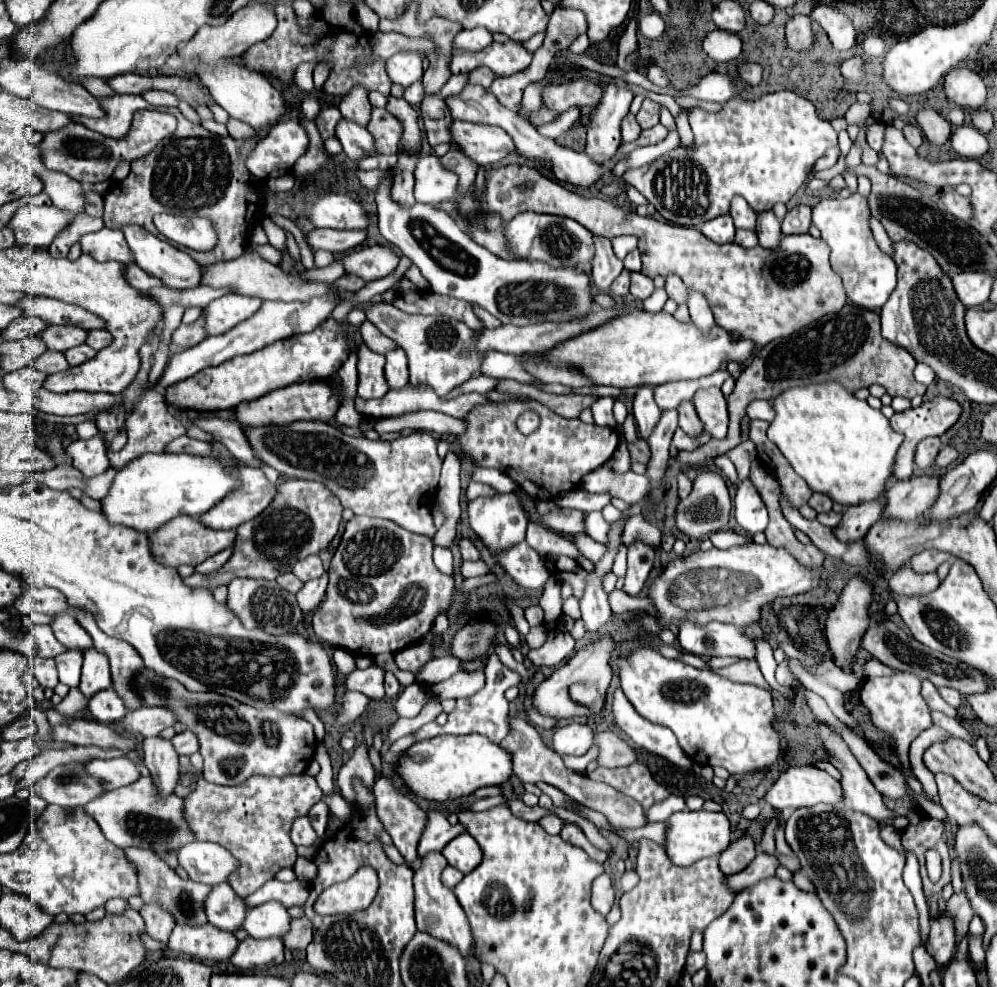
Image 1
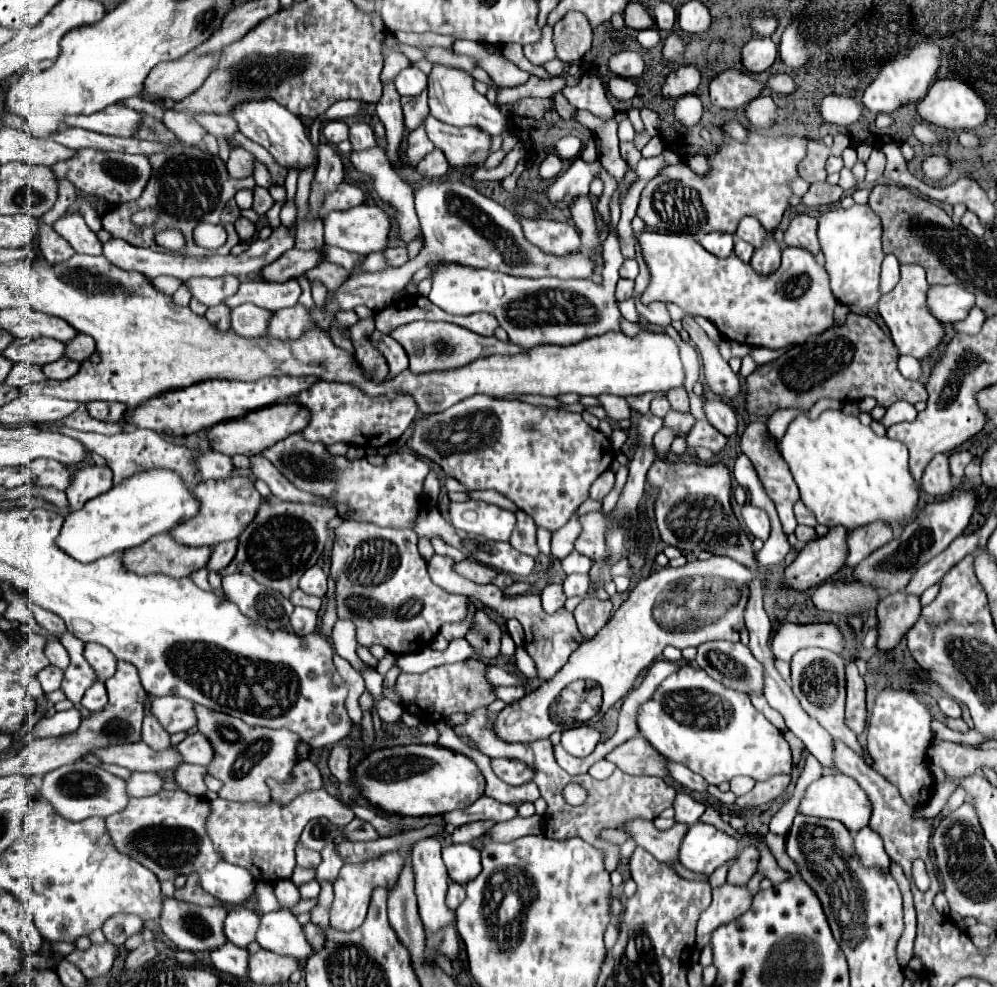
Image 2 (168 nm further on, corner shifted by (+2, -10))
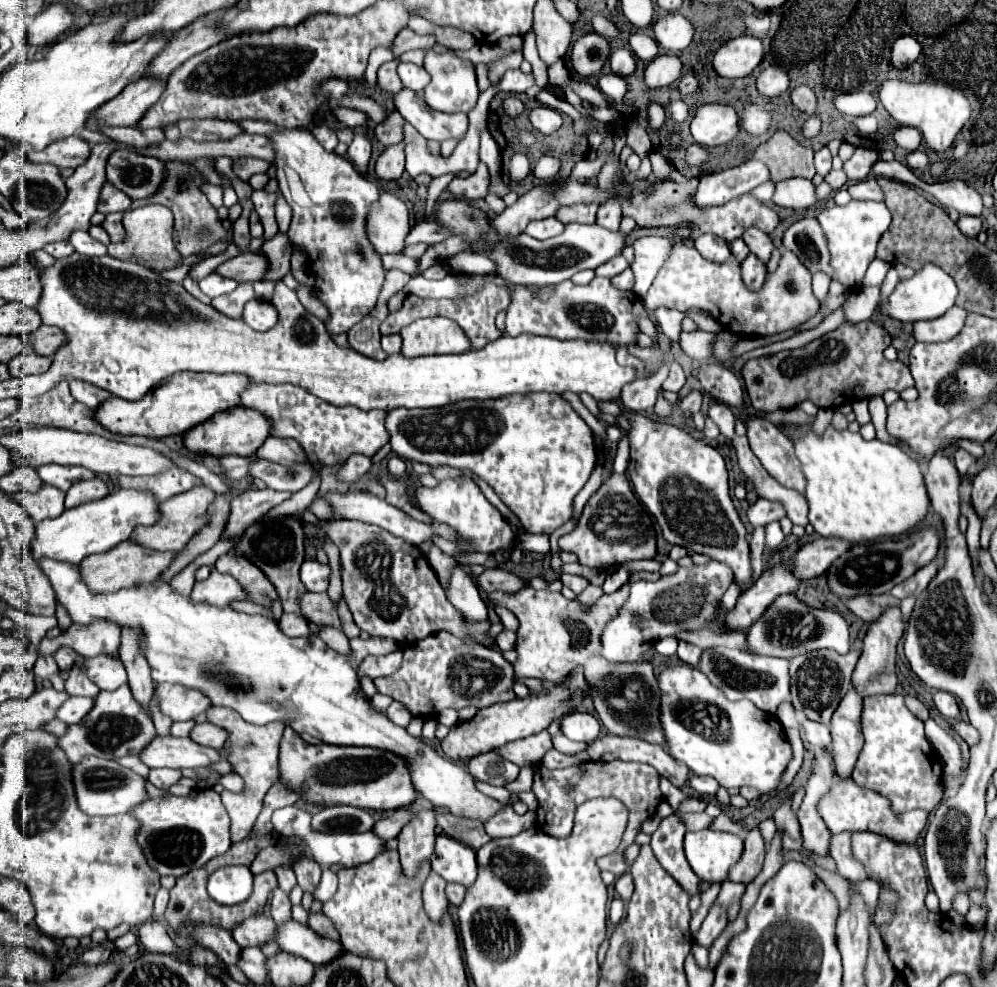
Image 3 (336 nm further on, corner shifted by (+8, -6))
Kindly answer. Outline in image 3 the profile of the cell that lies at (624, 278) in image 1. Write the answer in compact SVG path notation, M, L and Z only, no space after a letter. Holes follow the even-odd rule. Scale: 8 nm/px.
M626 269L626 271L622 271L620 275L612 277L612 285L614 285L616 289L630 291L630 289L634 287L634 273L632 273L632 269Z

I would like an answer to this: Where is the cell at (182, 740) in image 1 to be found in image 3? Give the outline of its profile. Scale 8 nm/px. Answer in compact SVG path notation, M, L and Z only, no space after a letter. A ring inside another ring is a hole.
M198 723L192 733L190 733L192 739L196 739L196 743L200 745L206 745L206 747L214 747L214 749L222 749L226 739L228 739L228 733L226 729L218 727L218 725L210 725L210 723Z

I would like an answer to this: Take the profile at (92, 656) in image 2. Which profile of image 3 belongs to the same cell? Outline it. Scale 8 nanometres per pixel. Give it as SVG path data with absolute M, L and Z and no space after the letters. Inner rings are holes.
M96 619L92 625L72 623L66 631L50 641L44 637L40 643L40 655L48 655L52 643L58 647L72 647L82 657L98 657L98 655L118 655L120 647L120 625L108 619Z

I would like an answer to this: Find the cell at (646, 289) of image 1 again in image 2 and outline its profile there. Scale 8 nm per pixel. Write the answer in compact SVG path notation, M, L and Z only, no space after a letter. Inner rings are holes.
M634 293L634 299L636 299L636 309L638 309L640 317L644 317L646 321L656 323L656 325L660 325L660 327L664 327L664 325L670 323L670 317L668 317L668 311L666 311L666 305L664 305L664 303L644 305L644 303L638 299L638 293Z

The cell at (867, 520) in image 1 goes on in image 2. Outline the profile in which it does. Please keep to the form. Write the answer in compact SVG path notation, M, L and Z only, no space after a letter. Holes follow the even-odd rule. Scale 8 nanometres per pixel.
M834 527L824 537L806 543L796 561L786 569L786 585L802 591L830 579L846 563L846 539L848 531Z

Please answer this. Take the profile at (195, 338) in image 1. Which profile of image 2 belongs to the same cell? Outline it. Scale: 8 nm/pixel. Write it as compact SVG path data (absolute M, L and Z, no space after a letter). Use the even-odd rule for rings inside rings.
M214 305L214 307L208 307L206 315L204 315L210 325L214 325L218 331L228 331L230 329L230 309L226 309L226 305Z

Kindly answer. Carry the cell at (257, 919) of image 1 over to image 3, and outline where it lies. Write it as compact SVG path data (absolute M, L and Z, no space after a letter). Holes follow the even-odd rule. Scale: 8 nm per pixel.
M290 921L282 927L278 927L276 943L294 955L300 955L308 959L314 965L328 965L330 961L336 961L344 951L340 941L332 941L326 937L320 937L318 933L312 933L310 927Z

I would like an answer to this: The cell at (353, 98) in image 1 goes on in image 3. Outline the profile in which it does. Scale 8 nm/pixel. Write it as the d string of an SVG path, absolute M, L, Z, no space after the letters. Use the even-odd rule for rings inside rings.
M360 133L354 135L354 141L348 147L348 159L362 175L366 175L368 161L370 161L370 141L364 135L360 135Z

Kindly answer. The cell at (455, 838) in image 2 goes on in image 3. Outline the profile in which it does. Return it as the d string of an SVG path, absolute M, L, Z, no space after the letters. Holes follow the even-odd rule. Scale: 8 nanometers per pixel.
M508 805L496 817L486 821L486 833L492 839L502 839L502 837L514 837L514 835L518 835L518 833L522 833L534 825L536 825L536 811L528 811L524 815L518 815Z

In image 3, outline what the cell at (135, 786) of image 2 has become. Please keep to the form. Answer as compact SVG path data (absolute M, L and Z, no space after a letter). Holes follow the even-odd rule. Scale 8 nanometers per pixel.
M152 769L148 775L148 781L160 789L170 789L180 779L182 779L182 773L178 769Z

